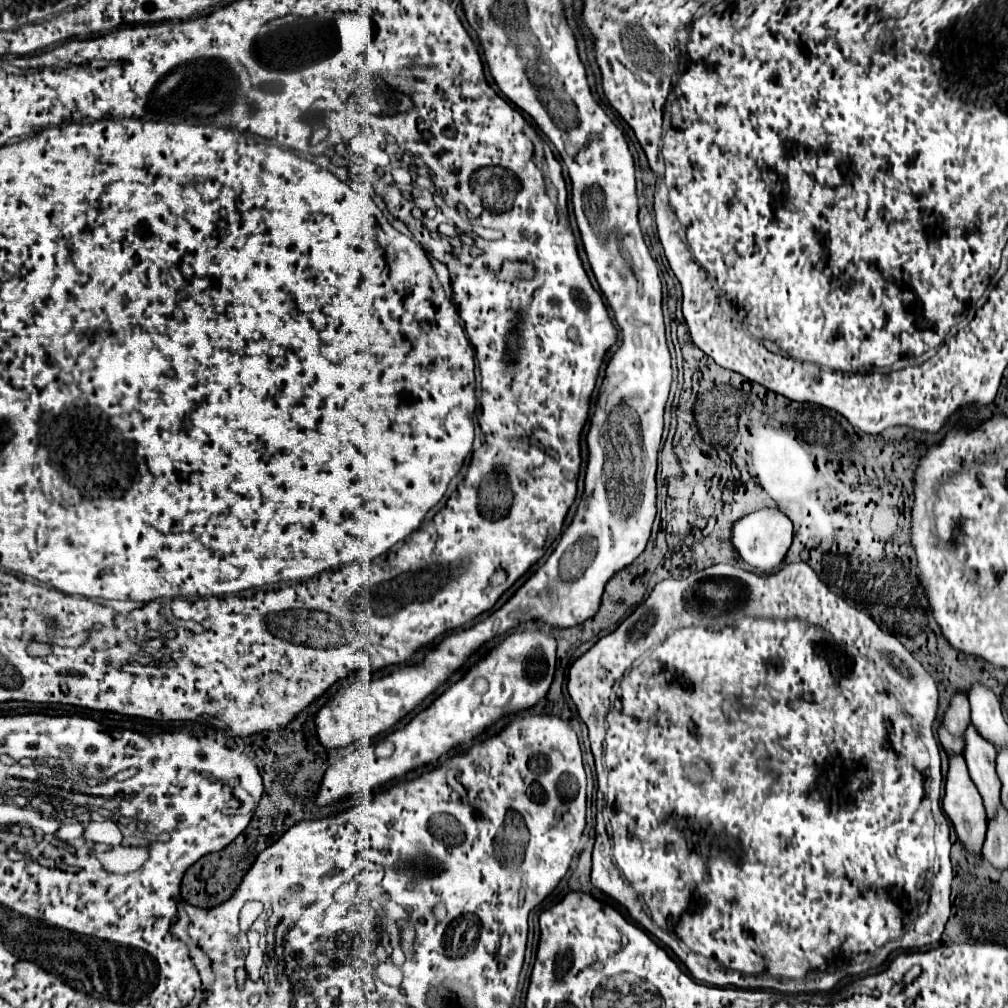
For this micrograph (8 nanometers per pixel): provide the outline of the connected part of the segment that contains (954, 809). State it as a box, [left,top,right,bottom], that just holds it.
[944,755,986,855]

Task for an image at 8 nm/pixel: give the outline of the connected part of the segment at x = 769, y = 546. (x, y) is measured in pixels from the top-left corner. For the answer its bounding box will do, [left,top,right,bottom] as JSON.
[732,509,792,573]

